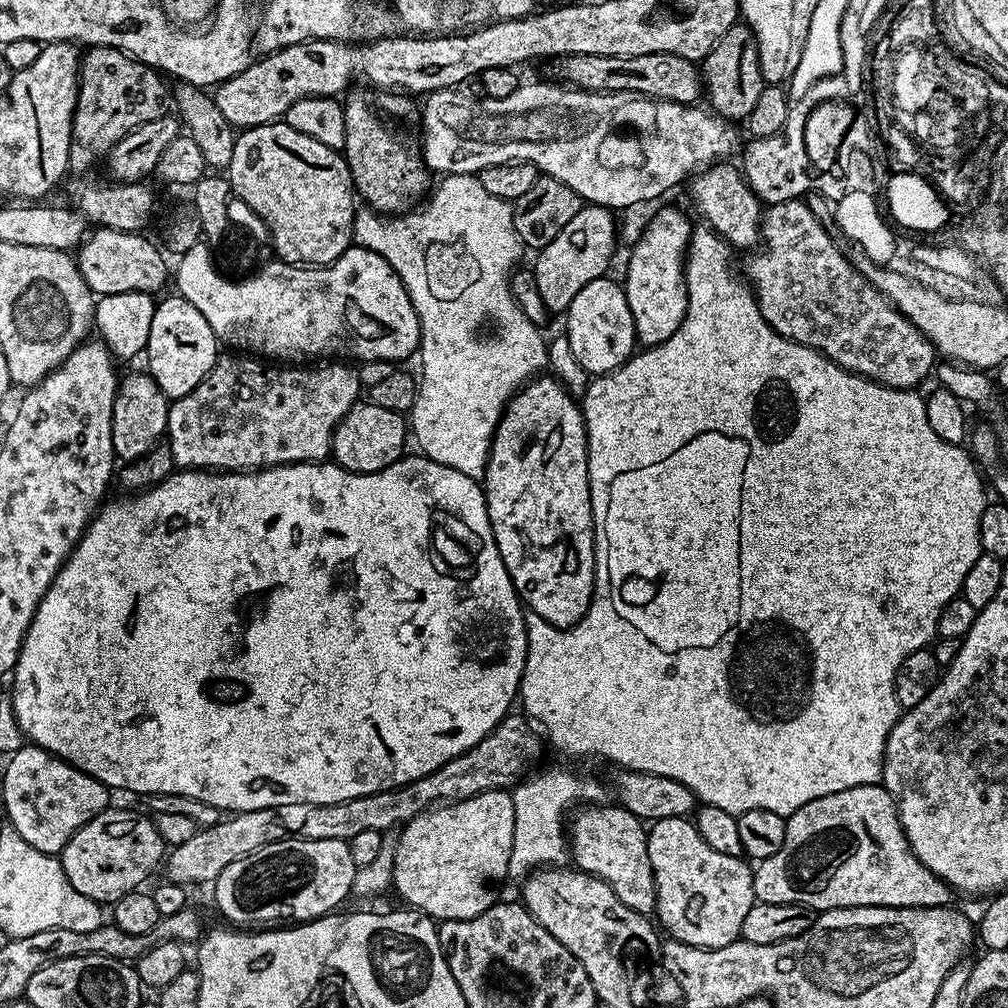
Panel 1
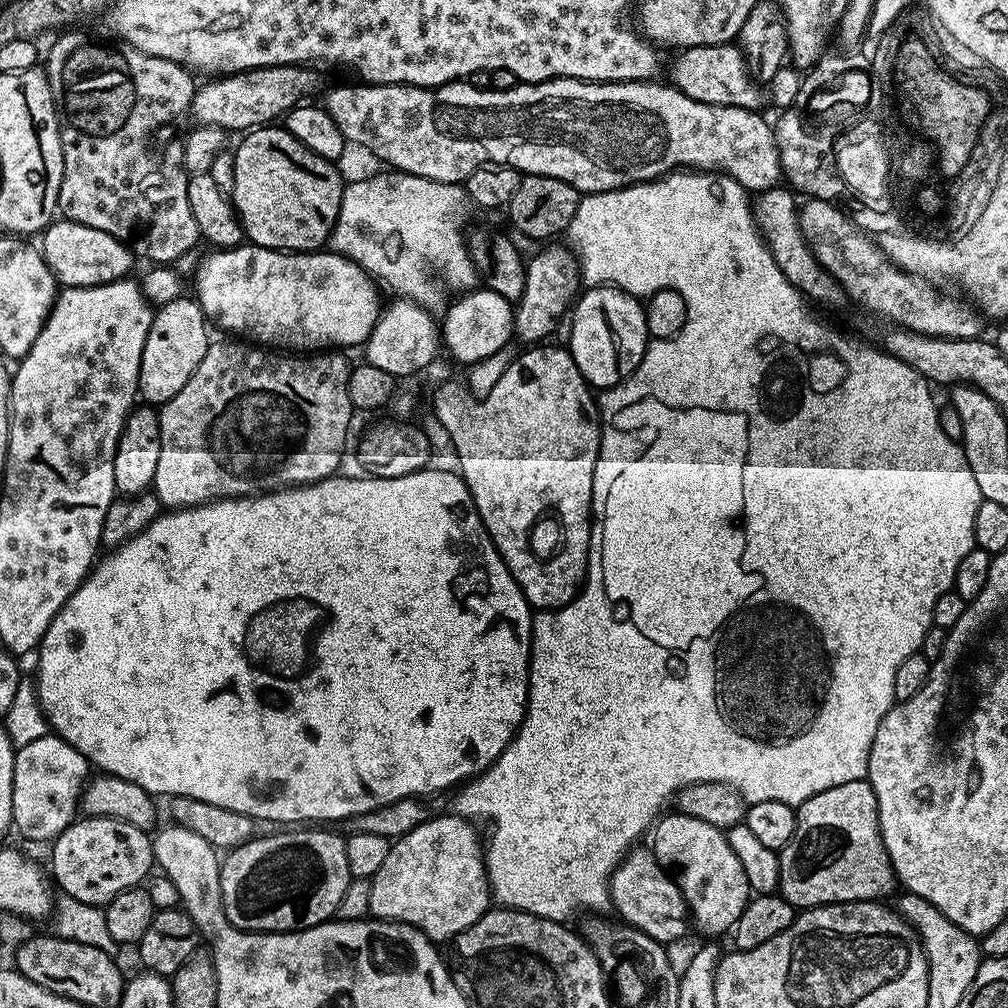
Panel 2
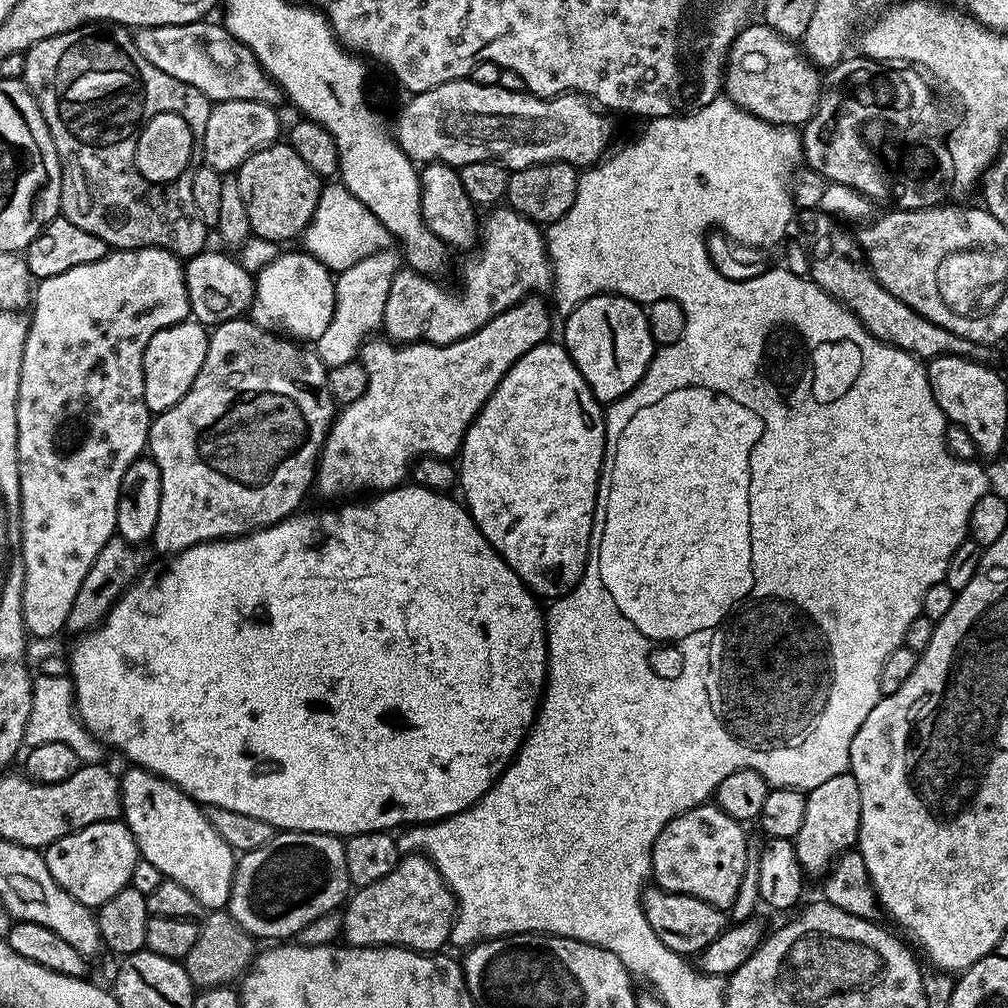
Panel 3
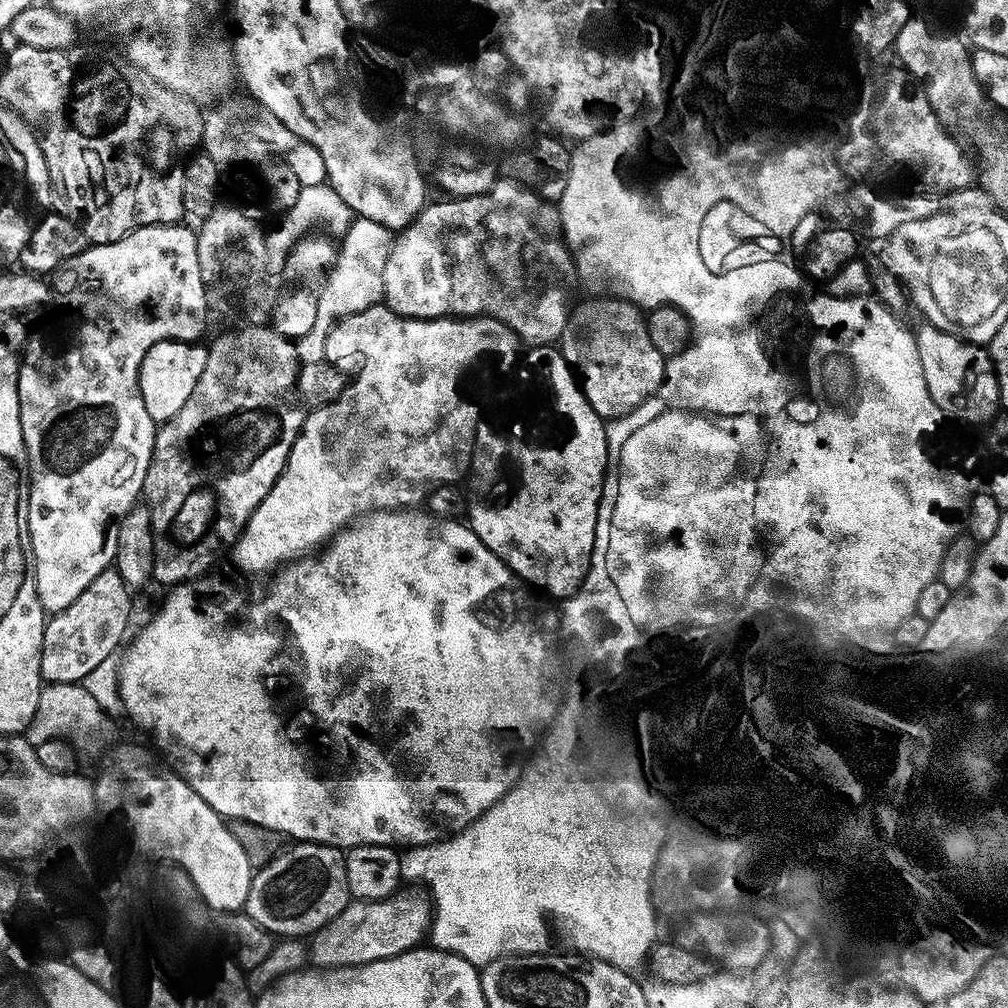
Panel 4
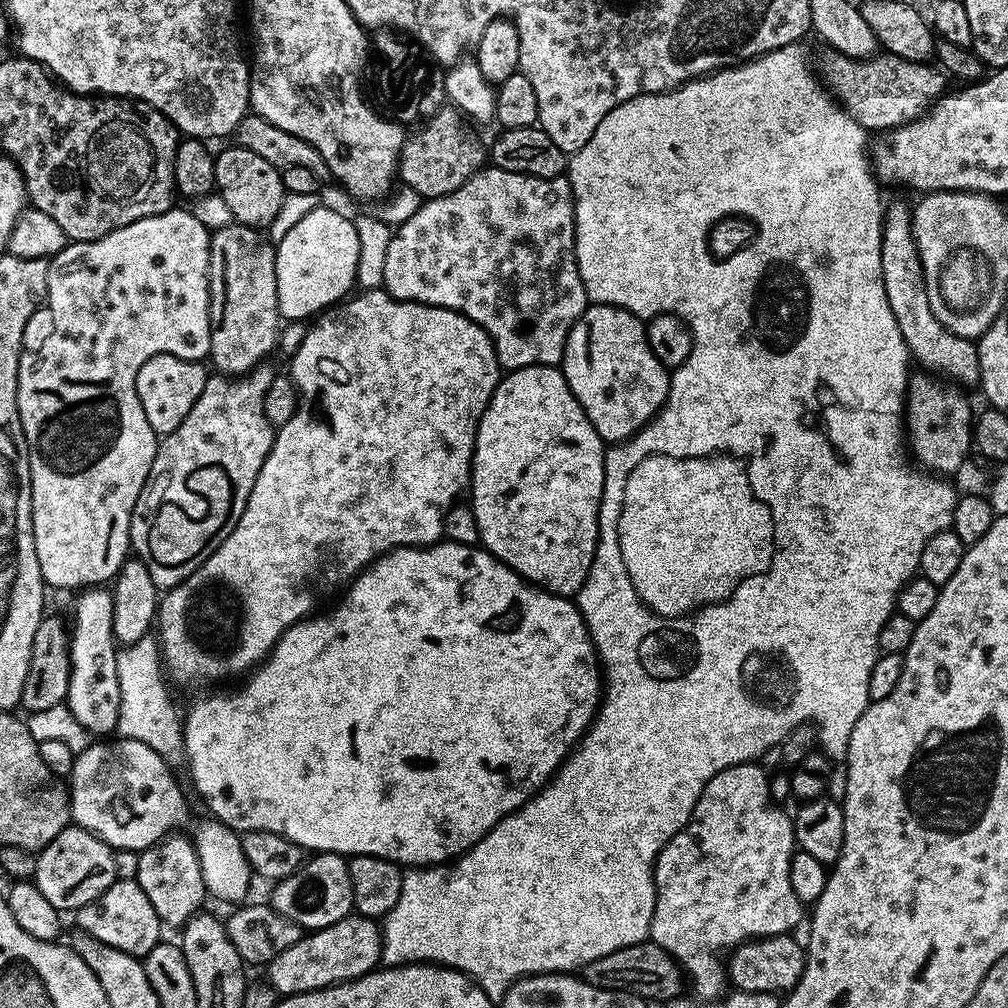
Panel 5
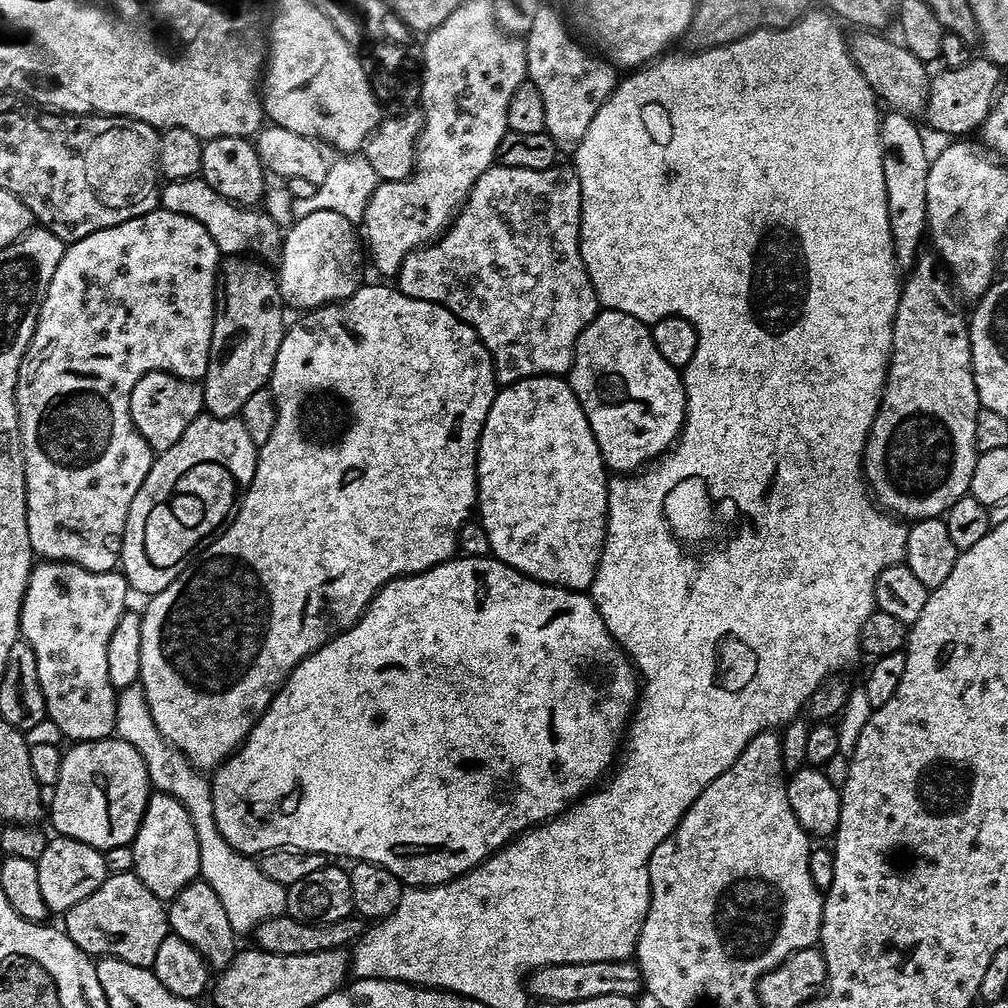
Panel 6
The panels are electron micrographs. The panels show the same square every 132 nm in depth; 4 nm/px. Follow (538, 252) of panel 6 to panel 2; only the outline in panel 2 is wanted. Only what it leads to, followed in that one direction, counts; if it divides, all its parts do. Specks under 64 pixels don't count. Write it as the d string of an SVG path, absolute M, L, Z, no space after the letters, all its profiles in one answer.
M403 298L393 299L393 304L383 309L380 320L374 326L368 339L362 345L363 359L370 366L378 366L378 370L386 370L386 374L403 378L428 368L436 360L436 351L441 351L442 336L438 324L432 321L433 313L423 304L415 300Z

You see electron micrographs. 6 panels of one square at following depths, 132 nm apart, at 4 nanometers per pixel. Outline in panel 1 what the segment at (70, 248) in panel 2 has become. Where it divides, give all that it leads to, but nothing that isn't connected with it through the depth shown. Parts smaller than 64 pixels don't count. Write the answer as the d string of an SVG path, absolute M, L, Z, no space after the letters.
M97 227L95 231L93 236L91 233L79 245L74 259L80 267L82 278L97 297L130 291L156 294L167 280L169 283L170 264L164 261L165 253L159 248L160 253L147 240L147 235L138 232L119 232L101 227Z

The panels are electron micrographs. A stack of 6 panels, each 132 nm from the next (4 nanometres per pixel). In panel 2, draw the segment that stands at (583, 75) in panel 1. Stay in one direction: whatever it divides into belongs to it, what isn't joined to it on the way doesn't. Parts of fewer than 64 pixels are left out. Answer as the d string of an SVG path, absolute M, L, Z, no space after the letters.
M735 43L685 48L677 56L680 57L672 64L670 83L682 94L714 106L738 106L760 110L763 109L764 100L766 104L766 96L761 85L748 71L744 53Z

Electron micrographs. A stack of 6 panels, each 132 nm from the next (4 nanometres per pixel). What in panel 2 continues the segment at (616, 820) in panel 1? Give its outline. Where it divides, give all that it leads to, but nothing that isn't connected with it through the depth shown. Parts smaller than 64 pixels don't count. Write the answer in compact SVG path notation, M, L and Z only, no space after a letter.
M633 847L624 855L620 865L614 870L611 880L608 881L608 895L611 907L616 907L616 912L621 916L623 923L629 928L636 928L642 934L648 935L663 946L671 946L675 940L680 940L690 932L690 913L688 903L684 900L684 895L680 893L680 886L675 879L656 861L655 851L651 847Z

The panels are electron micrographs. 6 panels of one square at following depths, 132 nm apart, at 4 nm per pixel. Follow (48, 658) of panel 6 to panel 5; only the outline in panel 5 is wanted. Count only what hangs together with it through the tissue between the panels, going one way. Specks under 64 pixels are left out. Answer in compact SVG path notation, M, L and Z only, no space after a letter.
M93 586L85 588L79 593L80 596L76 600L76 605L72 608L72 624L70 620L70 635L68 637L68 657L70 658L70 684L68 686L68 698L66 701L67 708L77 720L78 725L96 738L108 738L116 732L116 723L118 722L118 710L120 709L120 691L118 690L118 666L116 665L116 653L118 645L116 637L112 634L112 623L114 622L114 602L112 601L112 593L107 587Z

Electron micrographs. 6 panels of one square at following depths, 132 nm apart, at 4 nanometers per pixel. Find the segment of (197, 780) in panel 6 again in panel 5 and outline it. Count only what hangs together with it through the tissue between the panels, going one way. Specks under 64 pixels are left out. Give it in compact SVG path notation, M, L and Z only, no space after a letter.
M152 634L139 636L132 643L123 645L116 653L116 665L120 691L116 732L123 739L137 740L150 746L150 750L154 750L154 754L158 754L170 766L183 765L185 759L182 716L181 713L176 713L176 704L168 693L169 685L162 667L157 637Z

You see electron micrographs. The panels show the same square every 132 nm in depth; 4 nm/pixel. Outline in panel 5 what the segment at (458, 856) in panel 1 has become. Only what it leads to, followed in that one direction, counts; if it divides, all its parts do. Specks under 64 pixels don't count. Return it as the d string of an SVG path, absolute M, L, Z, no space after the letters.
M350 914L330 926L318 928L301 935L300 940L294 942L294 946L290 946L290 950L282 950L282 954L278 954L278 958L274 958L266 965L267 983L281 997L332 988L336 984L348 984L352 980L362 978L368 972L377 971L378 965L381 963L381 939L381 925L373 917Z

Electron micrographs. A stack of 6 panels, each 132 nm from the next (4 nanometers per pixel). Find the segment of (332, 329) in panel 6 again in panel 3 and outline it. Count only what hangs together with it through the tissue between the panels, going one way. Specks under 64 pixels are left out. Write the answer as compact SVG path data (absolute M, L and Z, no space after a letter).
M539 295L527 296L510 310L498 314L486 326L461 340L449 344L397 344L387 338L369 338L362 347L362 363L368 381L366 392L358 402L343 405L337 411L320 449L316 466L315 491L324 496L340 496L343 492L360 492L363 488L376 488L377 493L387 492L405 483L410 462L421 458L452 458L459 453L460 444L472 420L494 394L498 382L534 346L545 343L552 332L553 313L543 304Z

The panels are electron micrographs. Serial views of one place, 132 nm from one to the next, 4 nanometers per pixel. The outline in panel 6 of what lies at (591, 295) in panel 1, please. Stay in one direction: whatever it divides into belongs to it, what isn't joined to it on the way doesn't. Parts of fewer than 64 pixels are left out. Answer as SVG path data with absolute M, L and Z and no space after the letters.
M613 308L597 311L596 316L582 330L582 334L576 343L576 353L572 359L572 370L567 373L566 379L571 384L586 418L590 422L590 430L598 442L598 450L604 459L604 467L616 474L632 474L643 469L649 462L655 461L664 455L680 436L680 431L684 428L686 418L686 394L684 393L684 377L662 354L658 354L658 346L654 346L651 327L645 321L634 318L630 314L622 314Z

